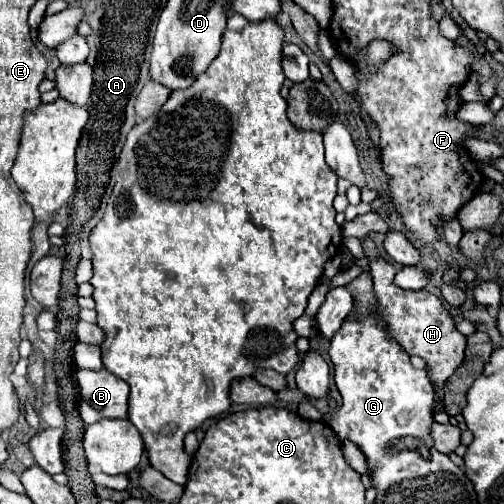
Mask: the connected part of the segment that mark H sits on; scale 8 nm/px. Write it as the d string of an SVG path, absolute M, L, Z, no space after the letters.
M370 258L368 262L374 280L374 294L378 298L378 312L380 318L388 324L390 334L394 334L394 338L410 356L424 358L430 380L434 384L446 382L464 360L466 336L456 330L454 318L434 294L426 290L400 290L392 284L394 280L392 264L388 264L384 258Z

